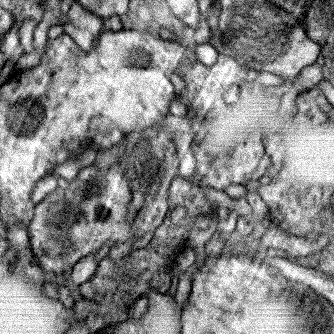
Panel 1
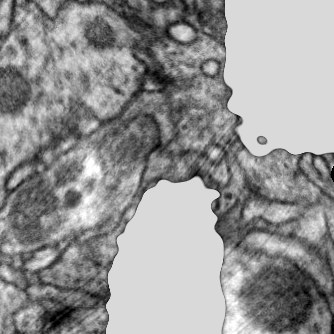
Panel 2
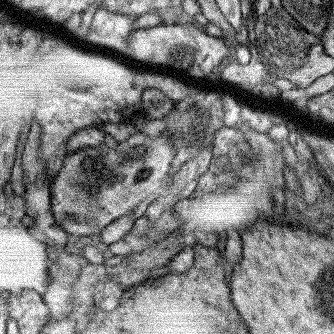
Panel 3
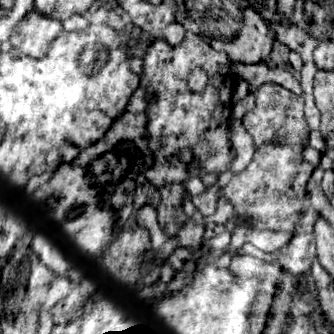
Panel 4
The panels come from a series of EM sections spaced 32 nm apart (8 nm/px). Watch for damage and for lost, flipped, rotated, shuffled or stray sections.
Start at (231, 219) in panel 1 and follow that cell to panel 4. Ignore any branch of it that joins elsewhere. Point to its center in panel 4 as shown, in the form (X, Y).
(190, 235)

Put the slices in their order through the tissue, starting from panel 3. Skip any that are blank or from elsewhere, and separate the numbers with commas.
3, 1, 2, 4

